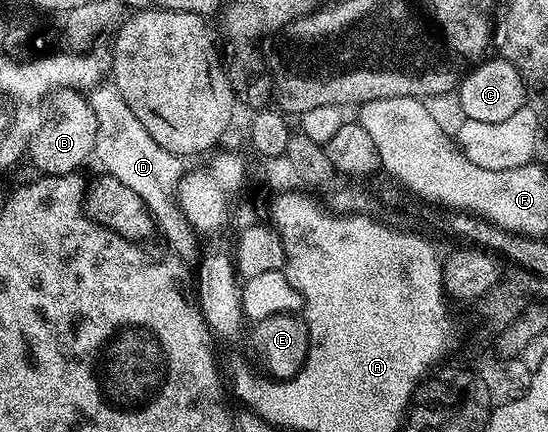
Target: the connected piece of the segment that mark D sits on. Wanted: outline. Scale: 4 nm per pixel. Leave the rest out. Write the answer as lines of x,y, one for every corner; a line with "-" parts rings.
96,84
86,94
90,108
94,108
94,116
98,120
95,161
100,161
100,170
105,175
116,177
142,198
152,214
159,237
168,241
169,248
176,252
175,257
181,263
199,263
202,255
200,256
200,242
196,239
198,231
188,222
177,197
180,179
186,170
186,166
180,163
183,162
181,155
162,148
162,144
158,144
158,140
154,140
154,136
150,136
146,128
142,128
142,120
138,120
138,116
130,112
130,104
122,100
116,85
107,85

